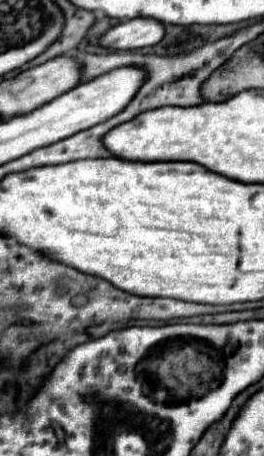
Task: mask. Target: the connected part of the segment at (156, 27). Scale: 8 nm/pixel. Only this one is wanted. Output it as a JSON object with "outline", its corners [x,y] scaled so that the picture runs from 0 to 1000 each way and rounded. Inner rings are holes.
{"outline":[[[527,37],[413,64],[375,86],[375,99],[428,112],[511,112],[511,107],[595,99],[617,86],[617,77],[625,77],[625,55],[580,42]]]}

